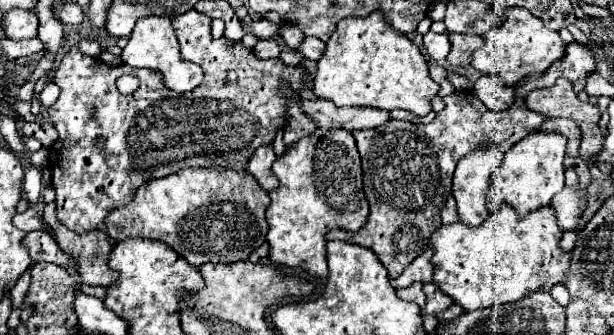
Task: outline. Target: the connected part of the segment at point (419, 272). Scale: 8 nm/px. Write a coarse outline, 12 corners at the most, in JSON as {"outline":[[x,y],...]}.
{"outline":[[432,249],[418,255],[392,287],[432,281]]}

